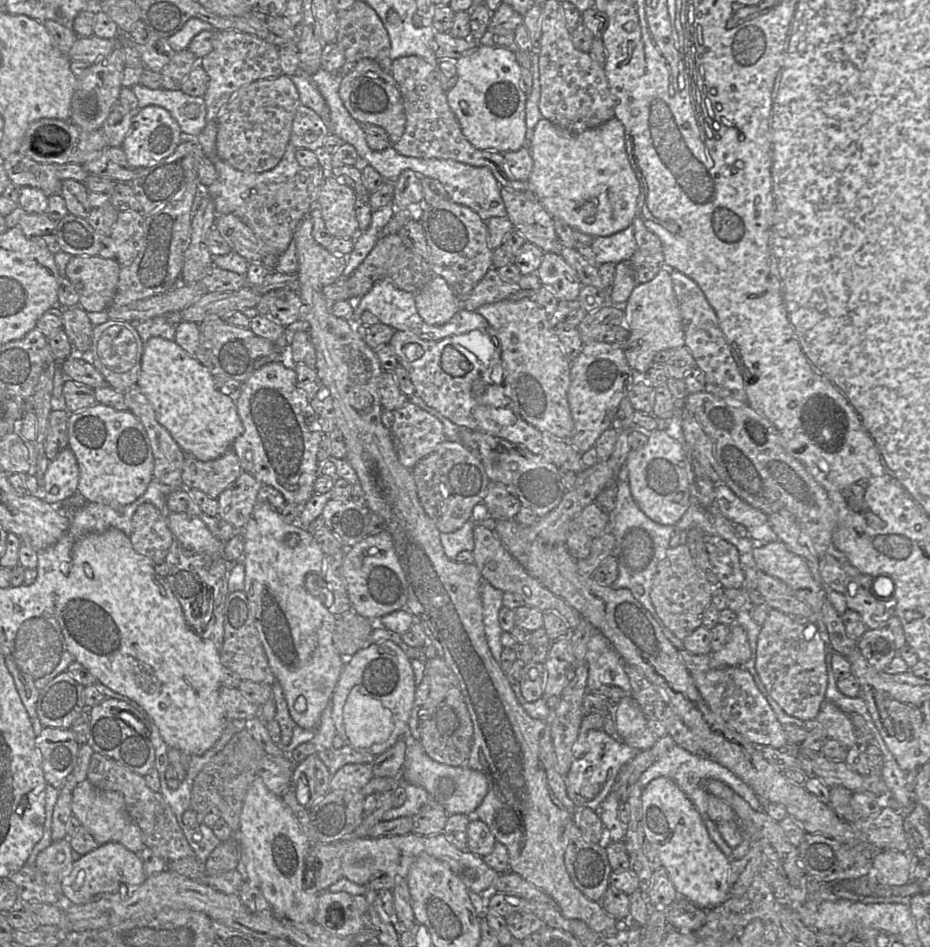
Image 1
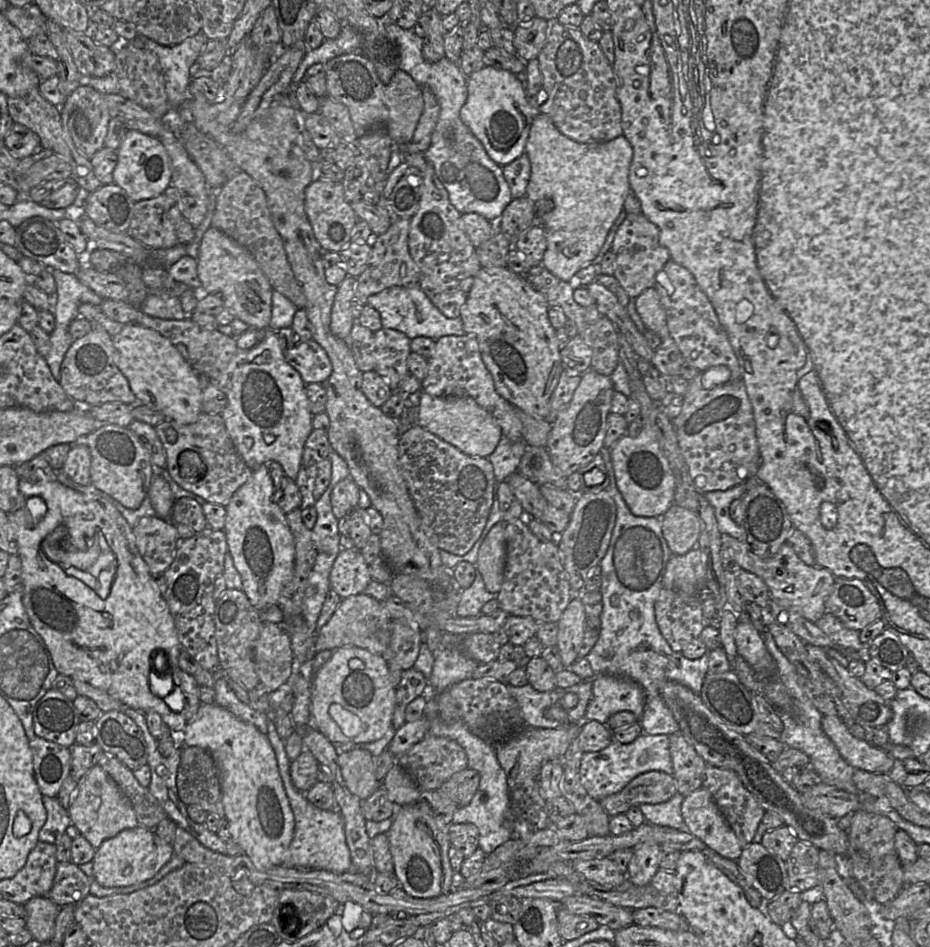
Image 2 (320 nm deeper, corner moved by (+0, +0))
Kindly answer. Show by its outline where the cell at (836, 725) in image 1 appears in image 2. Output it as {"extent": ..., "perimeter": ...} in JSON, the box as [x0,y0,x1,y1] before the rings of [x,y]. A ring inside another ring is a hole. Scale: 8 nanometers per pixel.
{"extent":[821,715,894,774],"perimeter":[[[824,715],[821,727],[841,757],[855,769],[887,774],[894,760],[882,749],[854,737],[847,725],[836,715]]]}

